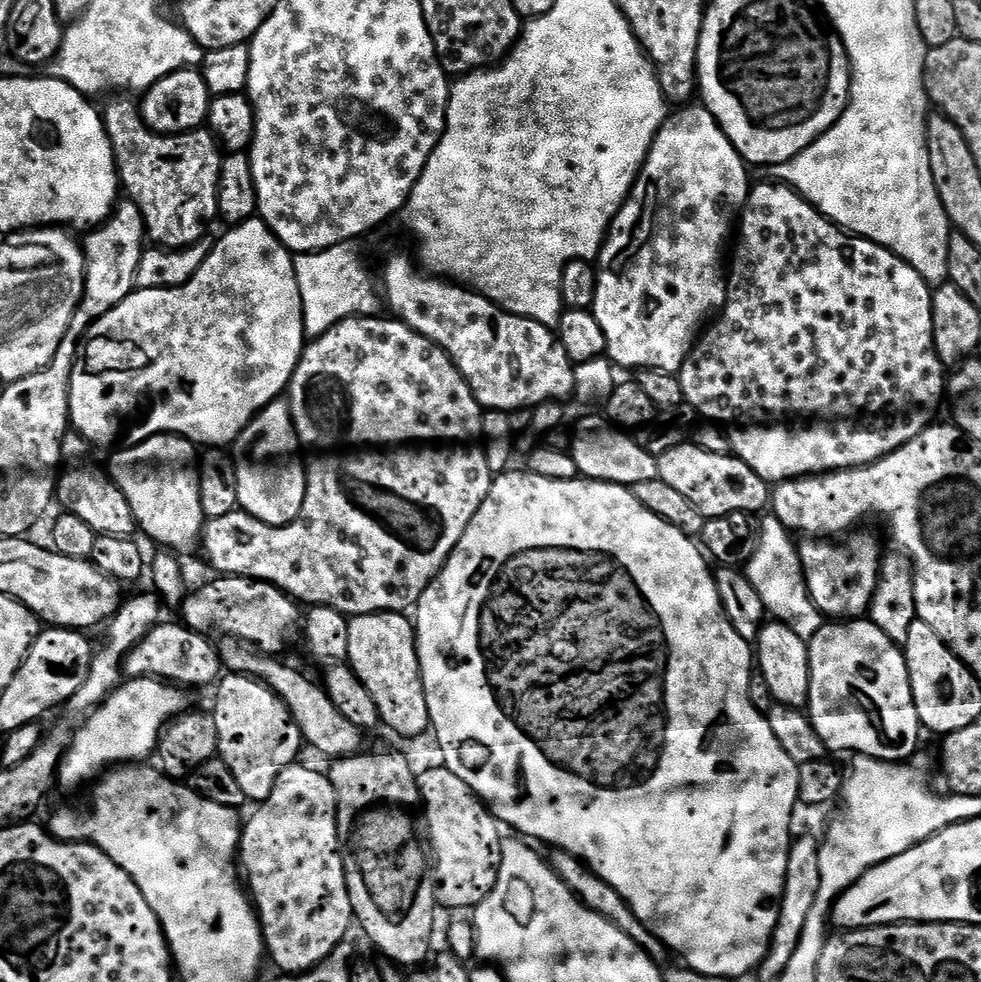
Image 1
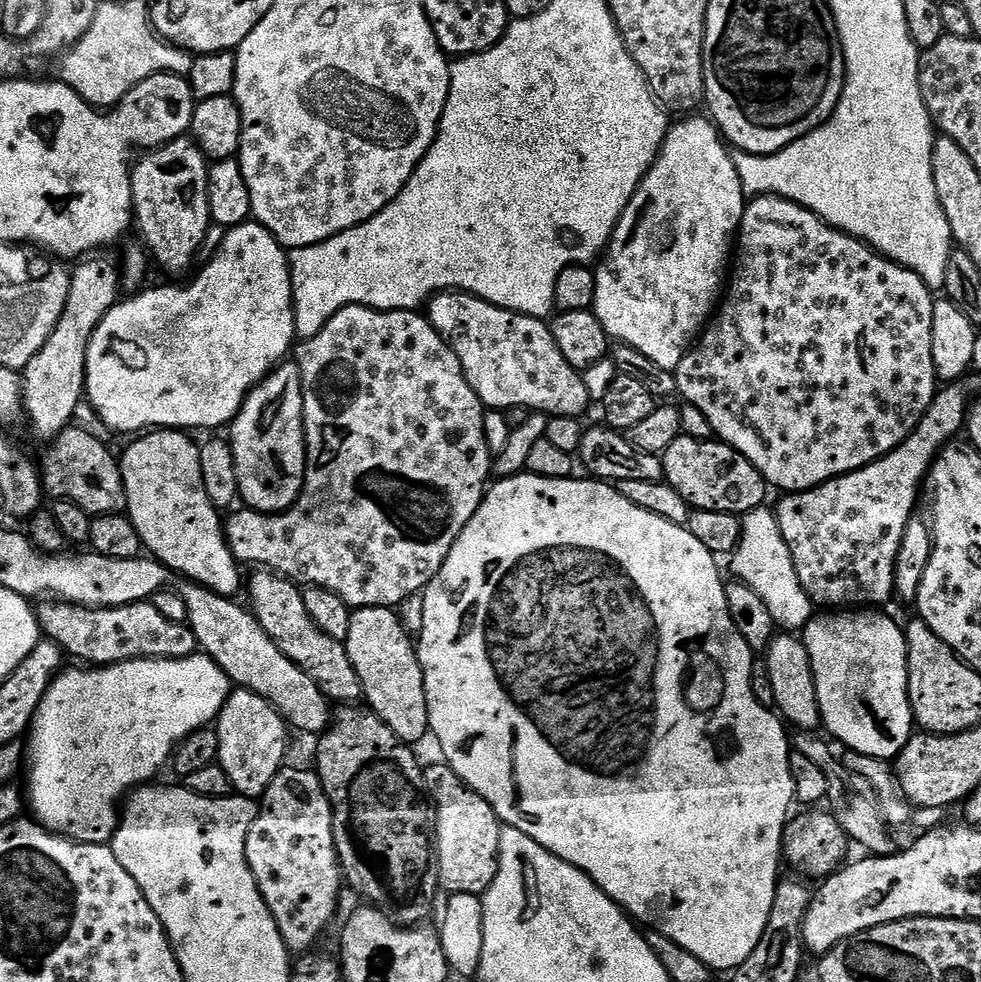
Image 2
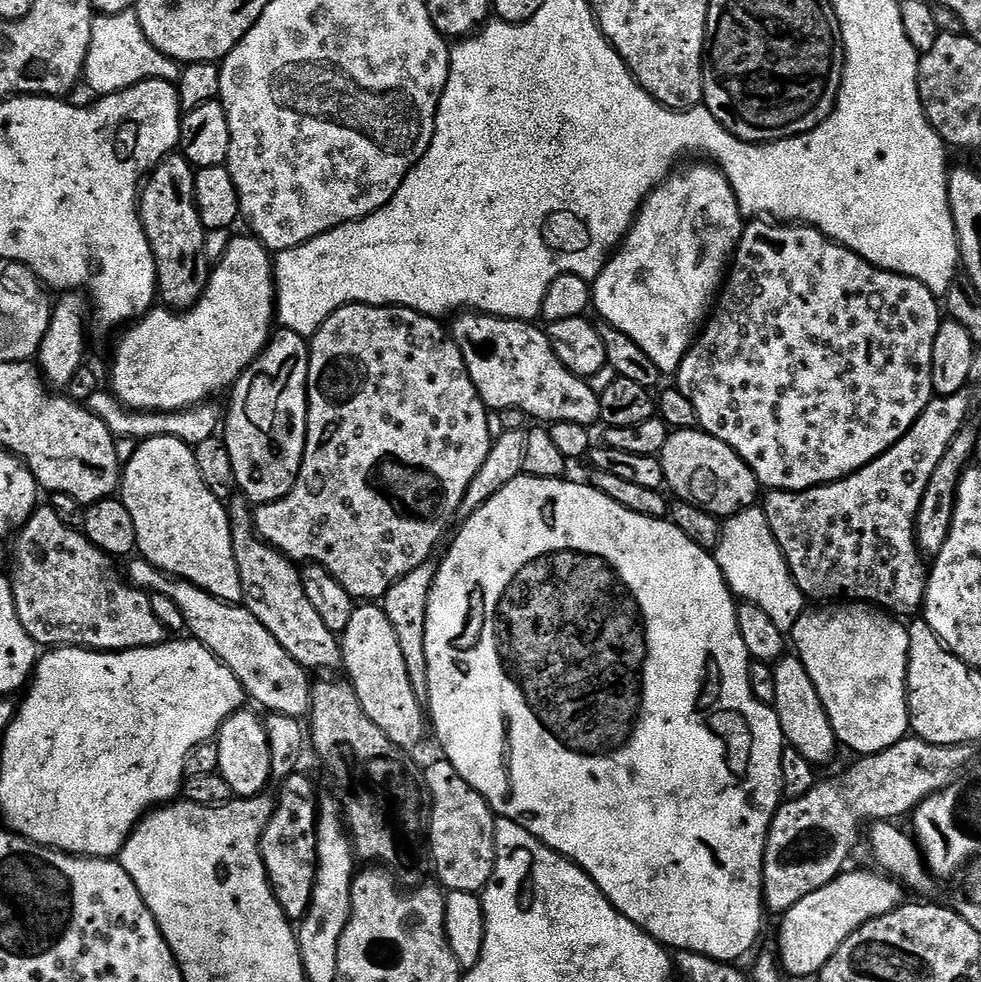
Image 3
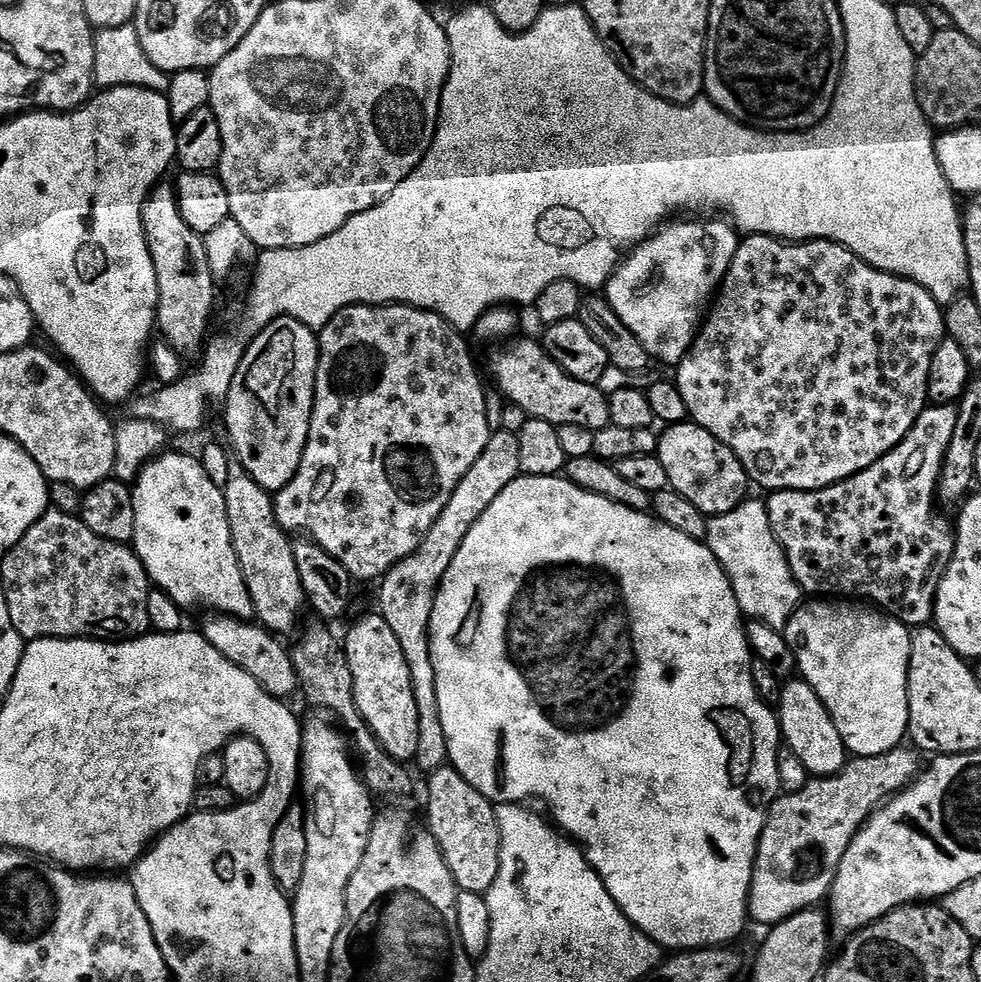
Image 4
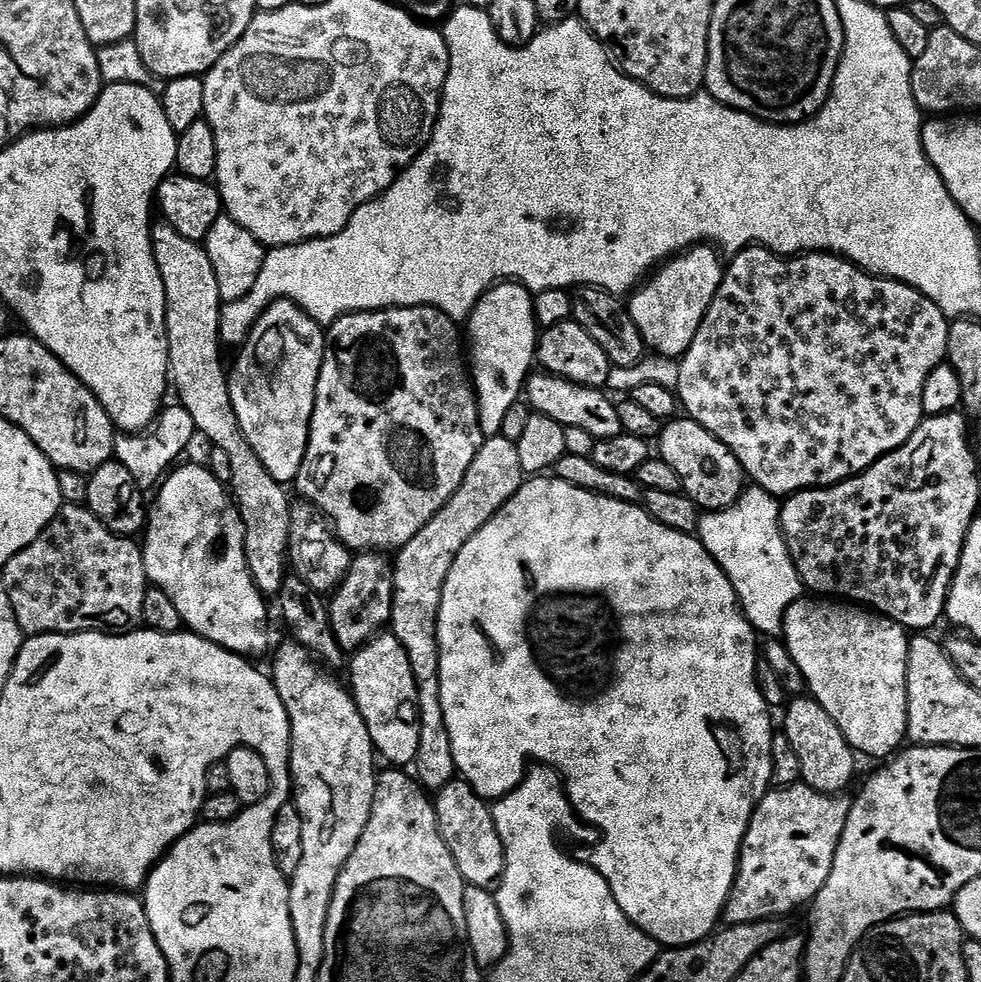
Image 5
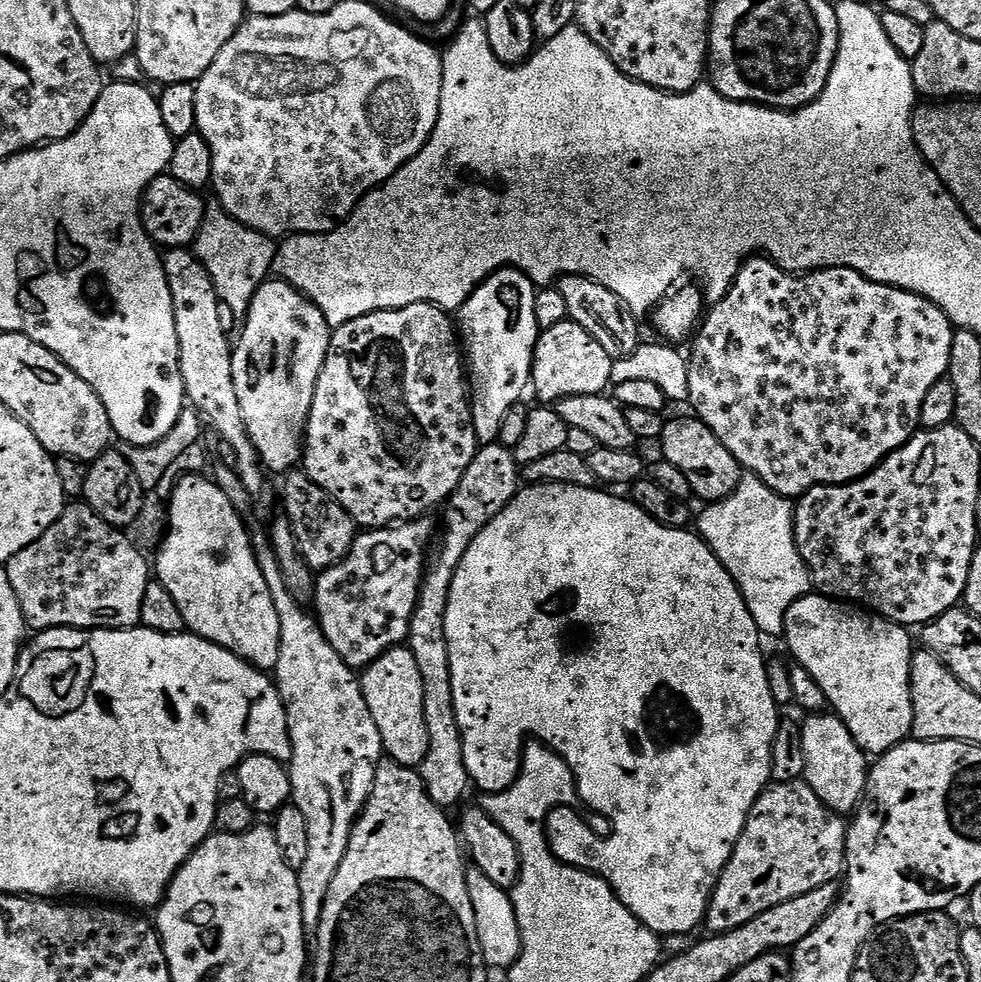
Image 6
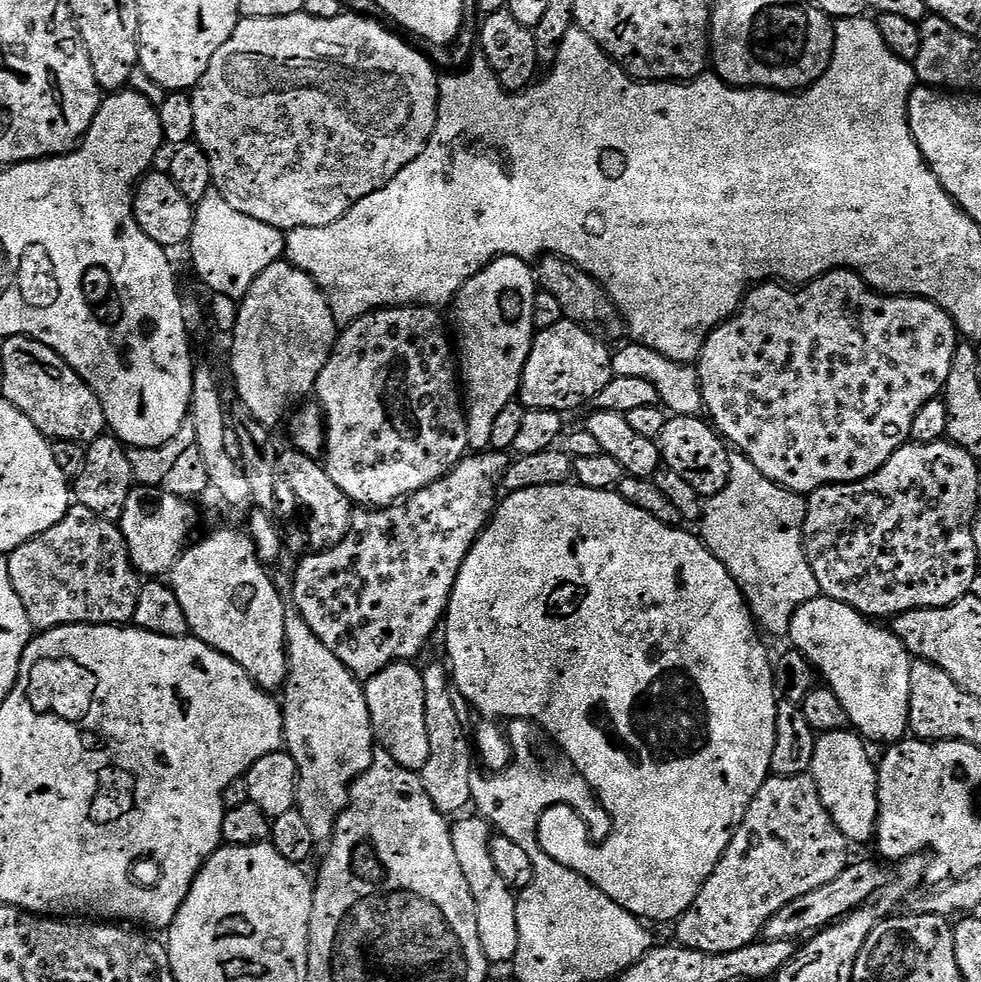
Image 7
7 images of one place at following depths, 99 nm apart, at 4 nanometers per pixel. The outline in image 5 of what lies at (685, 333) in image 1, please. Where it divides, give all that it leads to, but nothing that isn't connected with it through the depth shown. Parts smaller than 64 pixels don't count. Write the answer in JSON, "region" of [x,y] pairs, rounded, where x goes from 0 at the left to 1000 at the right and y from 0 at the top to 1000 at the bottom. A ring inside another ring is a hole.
{"region":[[[710,248],[674,269],[643,298],[644,307],[641,304],[638,313],[646,332],[650,332],[657,355],[686,365],[703,356],[703,348],[707,348],[707,340],[712,340],[724,308],[728,308],[728,299],[736,291],[740,269],[734,264],[735,258],[729,252]]]}

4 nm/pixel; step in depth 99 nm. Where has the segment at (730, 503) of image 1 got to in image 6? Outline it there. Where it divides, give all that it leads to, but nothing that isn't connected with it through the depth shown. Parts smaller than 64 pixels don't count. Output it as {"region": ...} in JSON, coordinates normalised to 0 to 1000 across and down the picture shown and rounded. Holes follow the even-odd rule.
{"region":[[[704,423],[701,424],[695,425],[694,428],[682,427],[678,431],[671,449],[671,455],[677,459],[674,460],[676,467],[681,468],[683,475],[691,475],[691,479],[695,479],[699,491],[703,491],[703,499],[710,510],[739,509],[752,495],[756,484],[754,471],[750,469],[748,462],[744,462],[744,458],[740,458],[740,454],[736,454],[736,450],[732,450],[724,434],[720,434]]]}

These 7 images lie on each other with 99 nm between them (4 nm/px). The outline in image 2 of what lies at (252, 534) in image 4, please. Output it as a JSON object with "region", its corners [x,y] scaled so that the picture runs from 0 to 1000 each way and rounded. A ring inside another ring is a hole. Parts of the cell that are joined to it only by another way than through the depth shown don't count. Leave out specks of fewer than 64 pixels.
{"region":[[[272,580],[258,582],[261,584],[251,591],[254,611],[252,614],[267,642],[275,646],[283,662],[287,662],[287,666],[292,666],[296,674],[300,674],[312,686],[316,686],[316,690],[320,690],[324,703],[328,703],[333,713],[347,719],[362,718],[370,710],[371,704],[369,695],[357,674],[352,653],[336,650],[336,646],[328,646],[328,642],[320,637],[320,629],[316,629],[312,621],[307,596],[299,595],[288,587],[282,587],[280,582]]]}

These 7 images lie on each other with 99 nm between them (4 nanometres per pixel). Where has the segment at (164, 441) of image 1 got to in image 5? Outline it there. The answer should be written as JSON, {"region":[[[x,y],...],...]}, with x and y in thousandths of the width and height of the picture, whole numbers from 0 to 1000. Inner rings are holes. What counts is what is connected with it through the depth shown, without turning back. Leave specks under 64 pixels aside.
{"region":[[[192,473],[189,477],[181,477],[172,480],[162,494],[163,502],[159,505],[159,514],[154,514],[149,541],[145,546],[147,575],[152,592],[165,600],[173,613],[177,613],[191,643],[208,648],[244,668],[265,668],[273,660],[274,612],[263,601],[255,585],[255,576],[251,576],[249,533],[245,520],[241,518],[233,498],[218,487],[211,476]]]}

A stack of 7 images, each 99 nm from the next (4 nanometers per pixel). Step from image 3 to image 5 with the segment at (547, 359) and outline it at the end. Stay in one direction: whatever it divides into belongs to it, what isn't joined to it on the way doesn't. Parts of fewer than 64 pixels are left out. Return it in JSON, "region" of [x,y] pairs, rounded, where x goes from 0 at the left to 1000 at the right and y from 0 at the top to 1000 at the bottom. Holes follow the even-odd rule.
{"region":[[[539,382],[536,392],[536,407],[543,420],[551,420],[557,426],[565,426],[565,430],[569,430],[574,436],[597,438],[597,442],[601,442],[607,448],[626,446],[634,440],[634,430],[630,427],[628,416],[629,408],[619,398],[586,391],[571,383],[546,382]]]}

